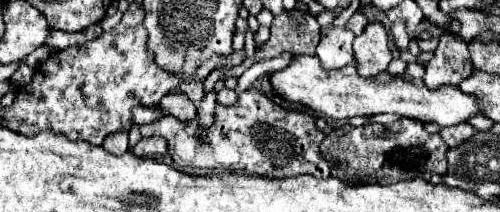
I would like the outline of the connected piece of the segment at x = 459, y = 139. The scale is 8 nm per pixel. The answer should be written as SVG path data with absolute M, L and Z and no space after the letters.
M459 123L459 125L451 125L451 127L437 127L435 129L441 139L449 145L449 147L457 147L461 145L465 139L473 137L473 133L477 133L477 129L473 129L469 123Z

